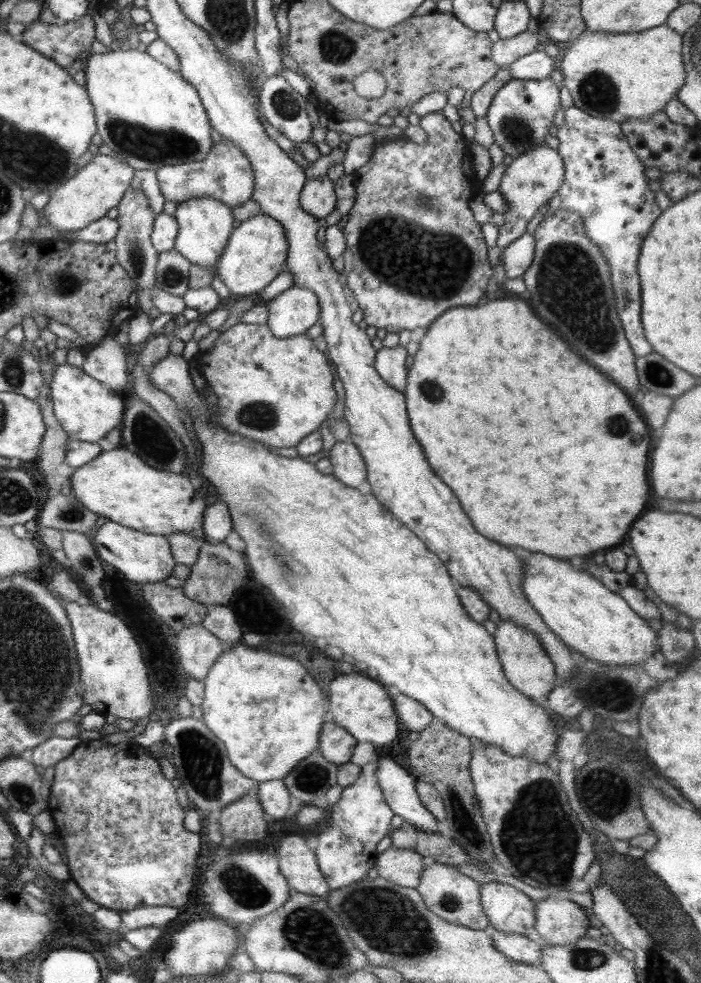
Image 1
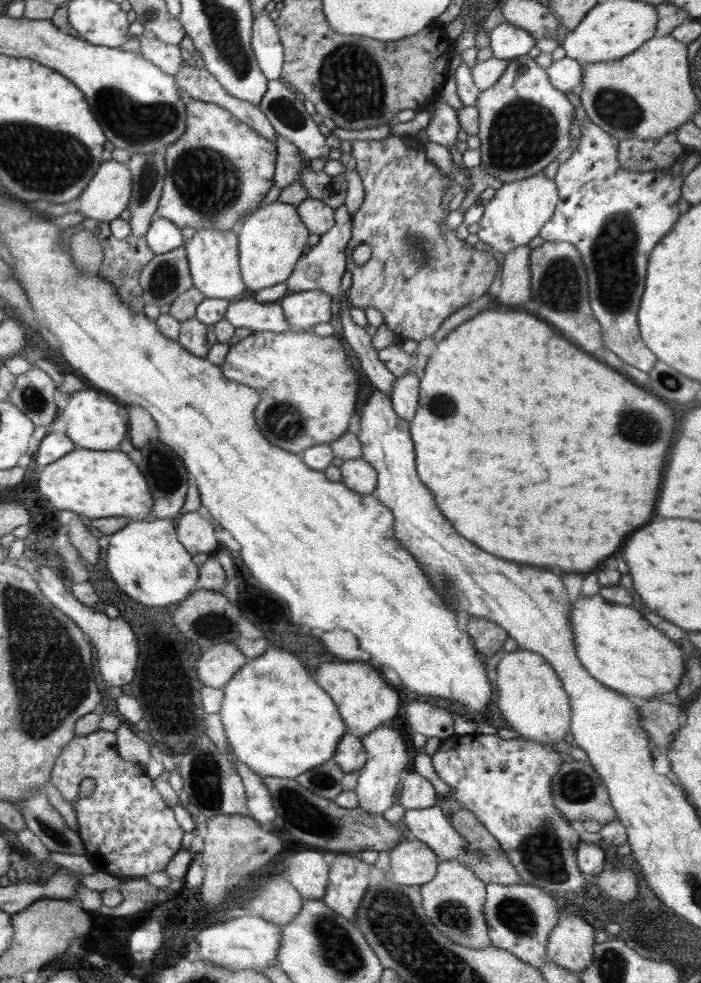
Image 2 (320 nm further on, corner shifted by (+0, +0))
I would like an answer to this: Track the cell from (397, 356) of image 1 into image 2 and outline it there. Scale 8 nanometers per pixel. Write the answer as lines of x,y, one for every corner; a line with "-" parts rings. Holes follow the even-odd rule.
413,370
402,376
396,376
390,400
395,413
406,422
411,423
415,417
420,396
419,384
420,379

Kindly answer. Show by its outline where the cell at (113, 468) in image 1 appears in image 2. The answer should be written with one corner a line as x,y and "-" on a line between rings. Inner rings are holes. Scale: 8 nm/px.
77,447
47,464
40,474
39,488
54,508
72,510
84,518
124,517
151,519
154,500
143,474
127,454
119,450
99,451

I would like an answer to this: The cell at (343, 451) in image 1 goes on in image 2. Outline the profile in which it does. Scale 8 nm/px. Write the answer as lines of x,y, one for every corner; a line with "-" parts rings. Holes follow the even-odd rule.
362,458
344,461
340,467
341,483
358,494
372,494
377,485
377,472

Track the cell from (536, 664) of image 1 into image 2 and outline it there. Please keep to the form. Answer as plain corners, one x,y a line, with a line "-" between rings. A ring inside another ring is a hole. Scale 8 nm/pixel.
518,649
516,652
507,653
500,660
497,668
496,686
498,689
498,708
510,728
523,736
543,745
565,740
565,734
570,731
571,708
569,698
562,686
559,676
550,664
540,655
528,650

